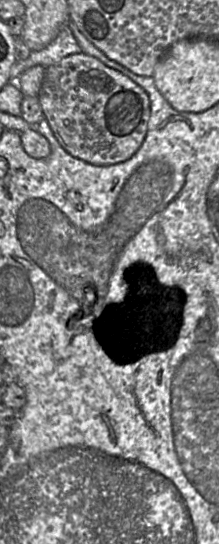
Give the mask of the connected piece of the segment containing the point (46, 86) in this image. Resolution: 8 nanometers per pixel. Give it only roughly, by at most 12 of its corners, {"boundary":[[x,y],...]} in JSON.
{"boundary":[[85,53],[46,67],[37,96],[62,148],[130,159],[148,93]]}

